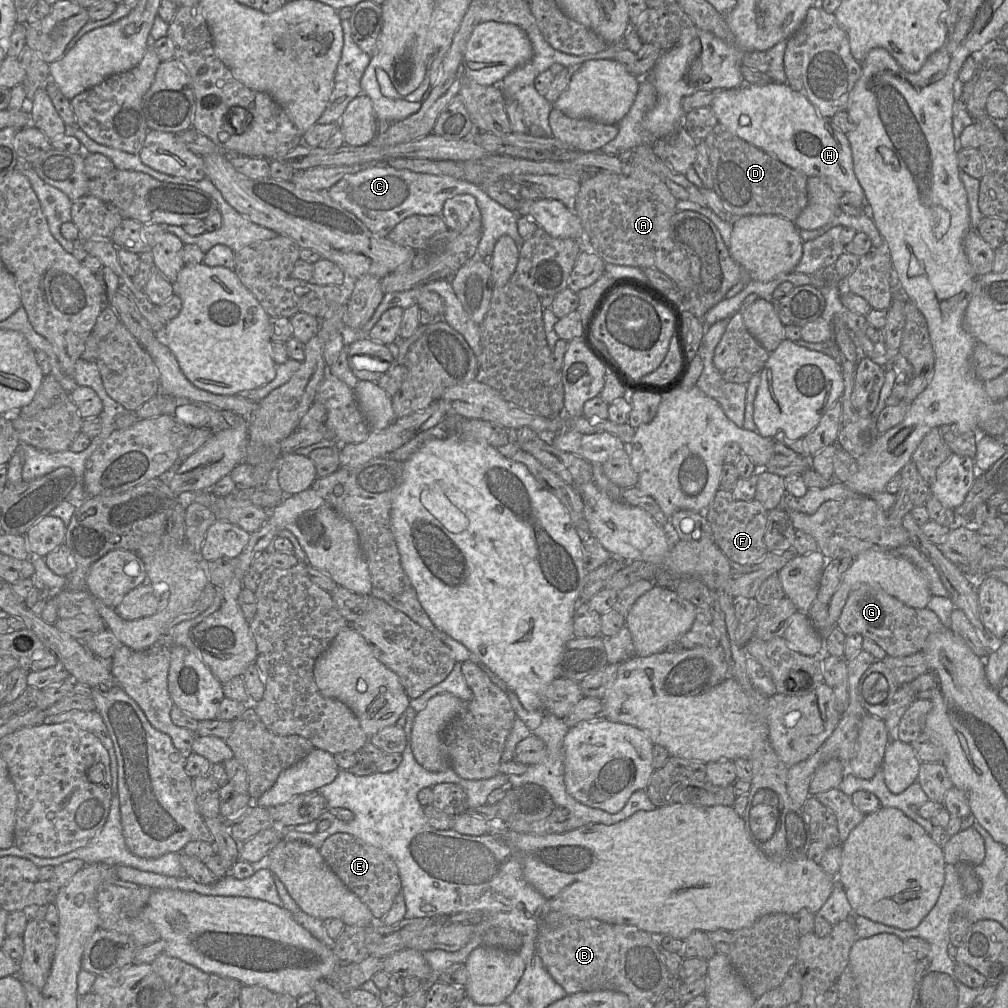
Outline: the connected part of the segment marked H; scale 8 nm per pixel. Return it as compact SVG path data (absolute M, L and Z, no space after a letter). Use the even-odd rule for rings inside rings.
M787 83L744 85L723 90L710 104L718 124L747 143L763 150L807 177L820 177L836 192L855 193L865 201L864 191L853 169L852 152L846 134L819 114L815 106Z

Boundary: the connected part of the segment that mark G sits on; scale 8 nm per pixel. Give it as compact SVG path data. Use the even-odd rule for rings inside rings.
M867 584L860 585L849 593L836 627L845 636L860 634L863 638L869 638L891 657L904 657L921 652L930 634L946 628L927 607L909 607L882 589Z

